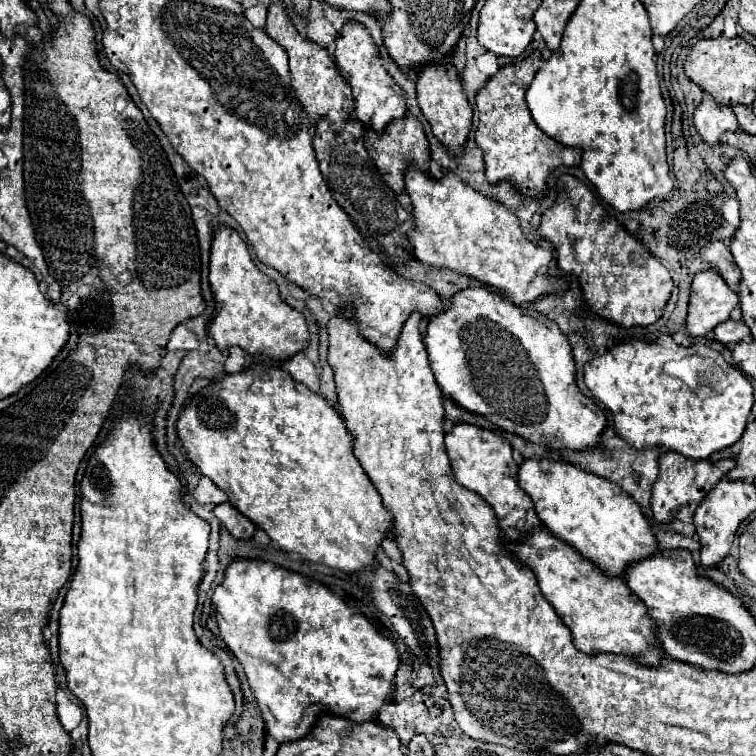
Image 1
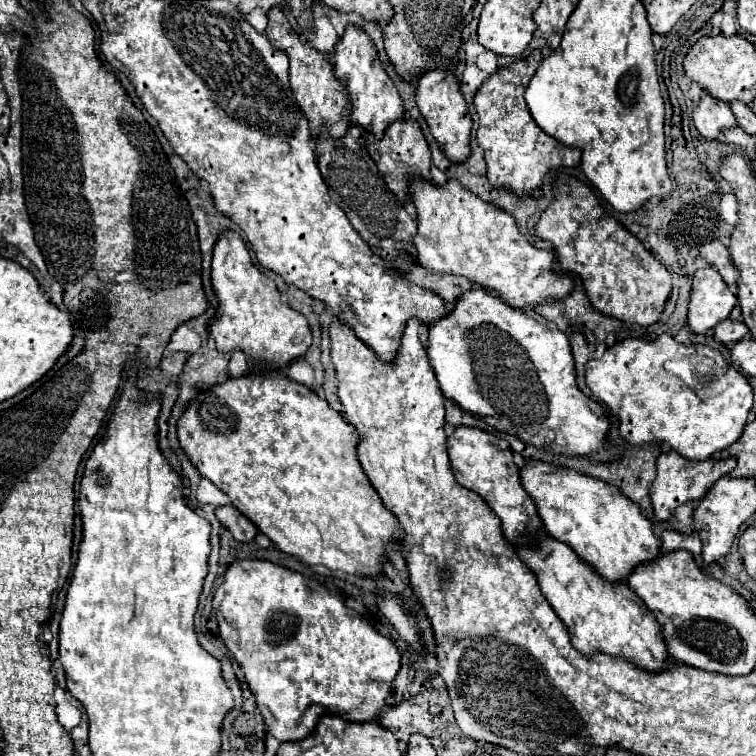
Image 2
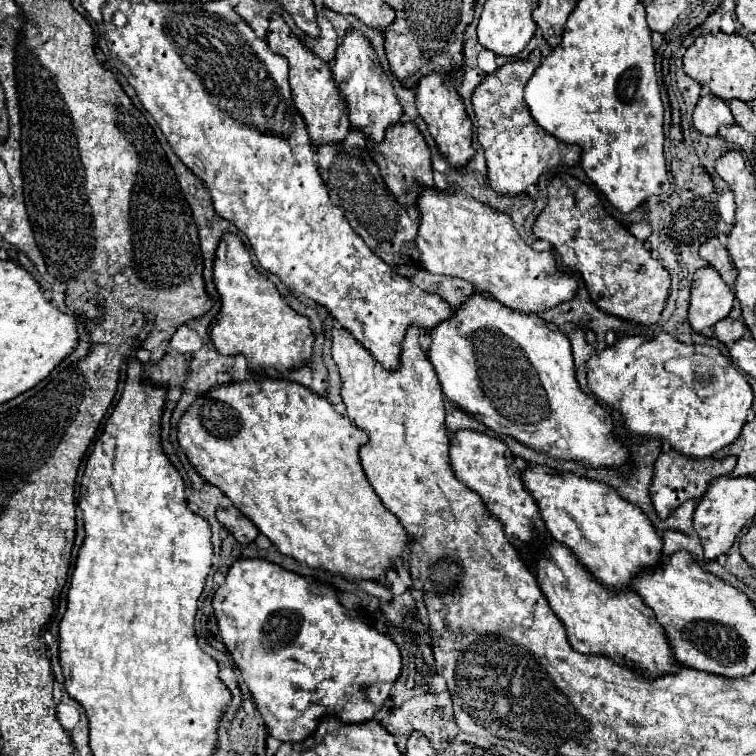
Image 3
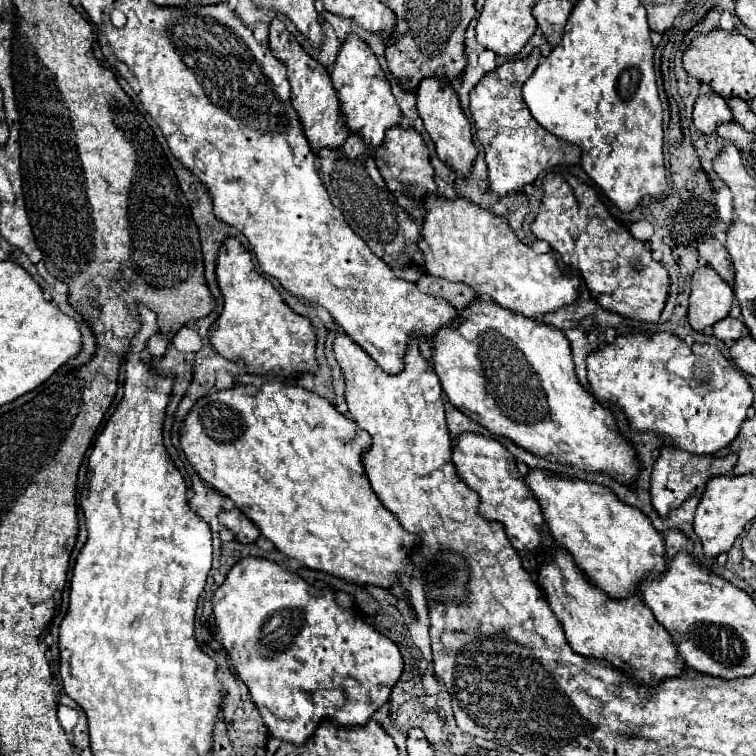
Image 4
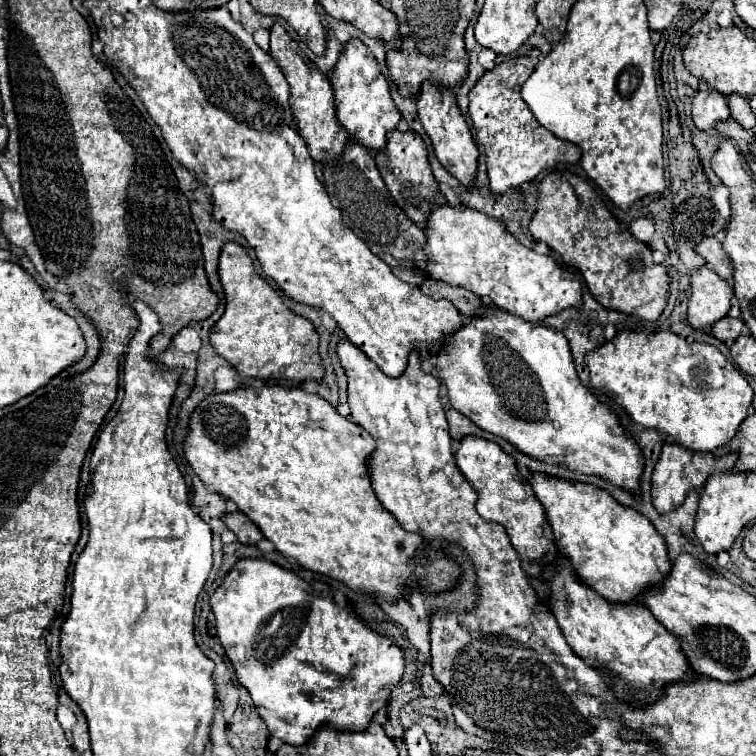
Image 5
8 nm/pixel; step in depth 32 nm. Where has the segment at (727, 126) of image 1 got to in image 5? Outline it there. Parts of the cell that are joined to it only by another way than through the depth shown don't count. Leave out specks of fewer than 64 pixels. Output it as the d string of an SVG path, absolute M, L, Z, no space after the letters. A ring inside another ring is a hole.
M704 86L694 94L692 120L698 130L714 130L716 122L726 118L730 118L726 96L722 96L712 86Z

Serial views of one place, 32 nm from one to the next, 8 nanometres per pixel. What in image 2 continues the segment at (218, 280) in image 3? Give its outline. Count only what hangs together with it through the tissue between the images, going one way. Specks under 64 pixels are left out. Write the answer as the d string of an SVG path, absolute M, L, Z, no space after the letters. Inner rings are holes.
M222 232L214 246L212 286L220 308L218 318L210 326L210 336L220 352L242 350L252 364L268 364L278 370L306 356L312 344L306 316L282 302L276 284L252 264L250 252L236 232Z

